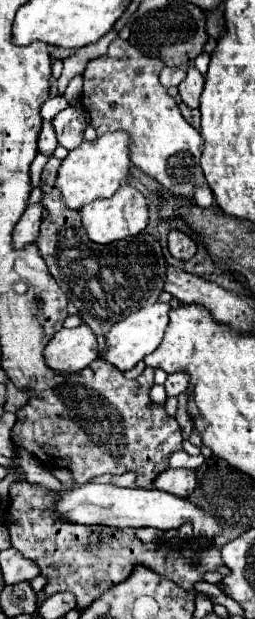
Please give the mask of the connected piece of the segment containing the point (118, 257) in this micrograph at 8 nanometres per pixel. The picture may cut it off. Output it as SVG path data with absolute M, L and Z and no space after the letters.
M50 156L42 170L40 188L46 218L42 220L38 250L56 284L78 308L82 322L90 326L94 334L104 336L118 320L158 300L164 286L166 262L158 240L148 232L140 232L134 238L124 238L106 246L90 242L86 230L82 228L80 214L62 202L60 190L54 186L58 168L60 160Z

